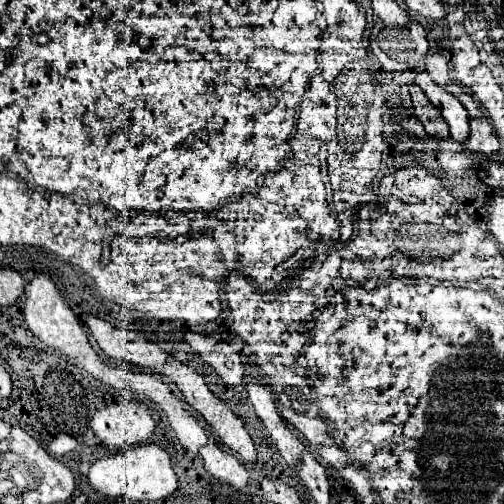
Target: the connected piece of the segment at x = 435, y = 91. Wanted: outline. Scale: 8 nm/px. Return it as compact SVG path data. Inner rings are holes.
M426 71L420 73L416 77L416 85L426 93L426 97L432 101L434 107L440 109L444 121L450 127L450 137L458 143L466 143L470 137L470 127L468 127L468 115L466 109L458 103L458 99L454 99L454 95L450 95L448 91L444 91L440 85L436 85Z

